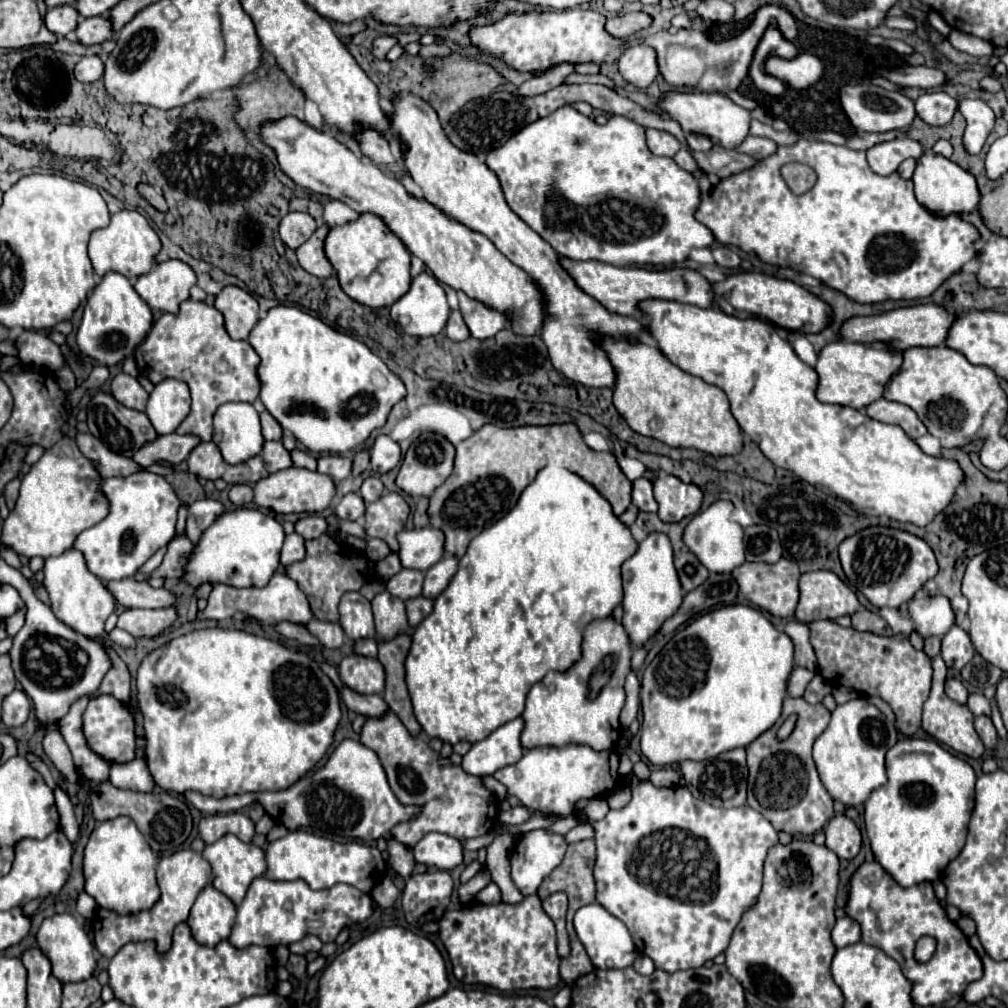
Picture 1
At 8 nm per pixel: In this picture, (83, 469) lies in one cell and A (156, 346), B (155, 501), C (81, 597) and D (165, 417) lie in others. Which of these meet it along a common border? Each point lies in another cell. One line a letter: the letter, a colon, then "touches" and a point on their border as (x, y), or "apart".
A: apart
B: touches (102, 518)
C: touches (59, 554)
D: apart

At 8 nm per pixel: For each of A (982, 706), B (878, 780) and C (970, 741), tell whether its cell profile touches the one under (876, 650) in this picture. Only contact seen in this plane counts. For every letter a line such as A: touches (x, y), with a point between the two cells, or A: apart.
A: apart
B: touches (897, 729)
C: touches (929, 691)

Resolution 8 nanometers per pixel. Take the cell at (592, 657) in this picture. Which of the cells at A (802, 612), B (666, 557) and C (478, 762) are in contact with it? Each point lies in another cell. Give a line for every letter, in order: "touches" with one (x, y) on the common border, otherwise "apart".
A: apart
B: touches (627, 634)
C: touches (521, 733)

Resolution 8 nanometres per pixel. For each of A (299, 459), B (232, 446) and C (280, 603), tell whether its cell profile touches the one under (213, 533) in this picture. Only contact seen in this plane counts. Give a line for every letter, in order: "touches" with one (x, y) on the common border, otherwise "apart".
A: apart
B: apart
C: touches (247, 587)

